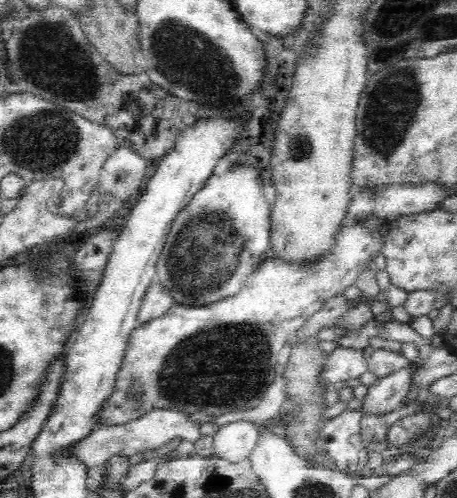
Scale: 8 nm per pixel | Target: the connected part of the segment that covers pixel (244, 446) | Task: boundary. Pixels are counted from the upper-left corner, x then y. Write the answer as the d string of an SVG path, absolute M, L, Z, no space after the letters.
M246 420L224 424L213 436L215 455L233 463L245 459L256 446L258 432L257 426Z

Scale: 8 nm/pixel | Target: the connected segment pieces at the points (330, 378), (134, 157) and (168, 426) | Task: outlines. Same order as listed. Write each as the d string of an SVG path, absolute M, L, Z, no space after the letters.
M340 345L329 354L328 358L323 378L325 378L329 389L336 383L348 383L359 379L368 371L364 352L356 350L356 348L342 348Z
M120 147L105 160L100 172L99 185L103 192L128 199L138 194L137 189L145 176L146 159L128 147Z
M157 409L124 424L117 424L116 426L103 425L88 439L78 444L71 451L71 454L76 455L80 461L84 461L88 468L100 466L106 462L110 455L126 455L127 457L133 454L142 455L142 452L155 451L164 444L168 444L168 442L174 442L174 440L197 442L201 438L200 428L198 421L194 422L188 412Z

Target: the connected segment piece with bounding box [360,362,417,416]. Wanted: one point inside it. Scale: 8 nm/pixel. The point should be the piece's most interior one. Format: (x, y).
(387, 394)

